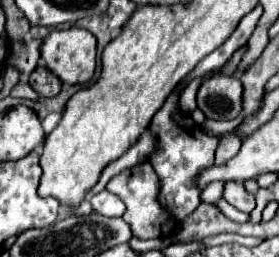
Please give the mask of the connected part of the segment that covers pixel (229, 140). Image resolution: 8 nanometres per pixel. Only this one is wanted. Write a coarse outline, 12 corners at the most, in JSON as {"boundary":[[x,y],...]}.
{"boundary":[[235,131],[219,137],[215,163],[225,163],[239,151],[241,137]]}

